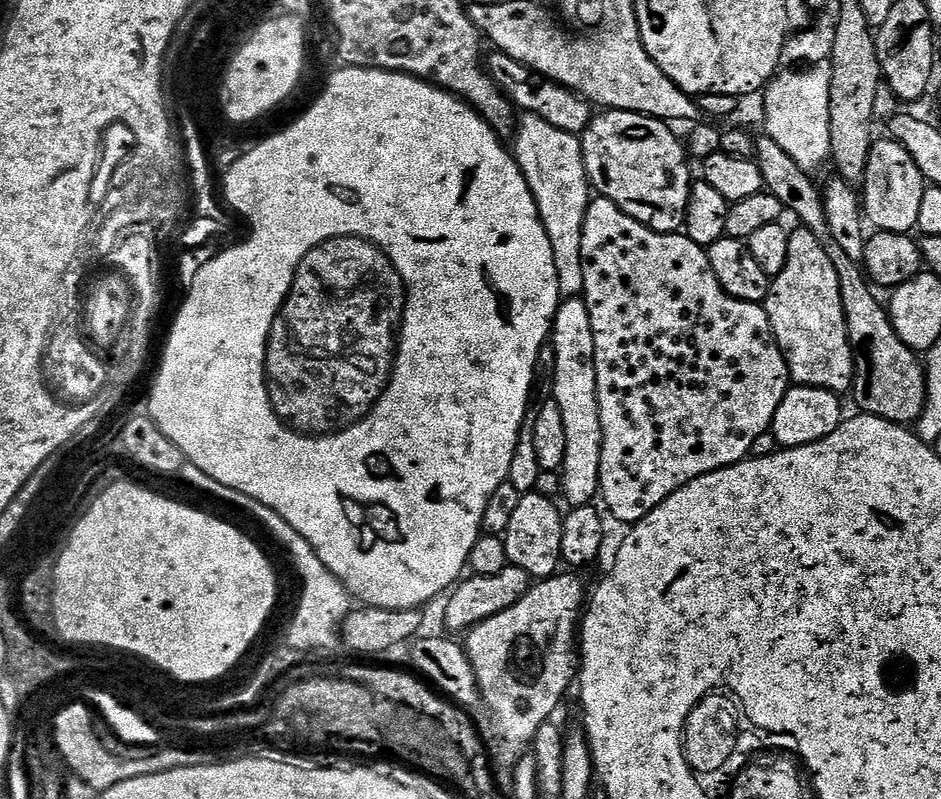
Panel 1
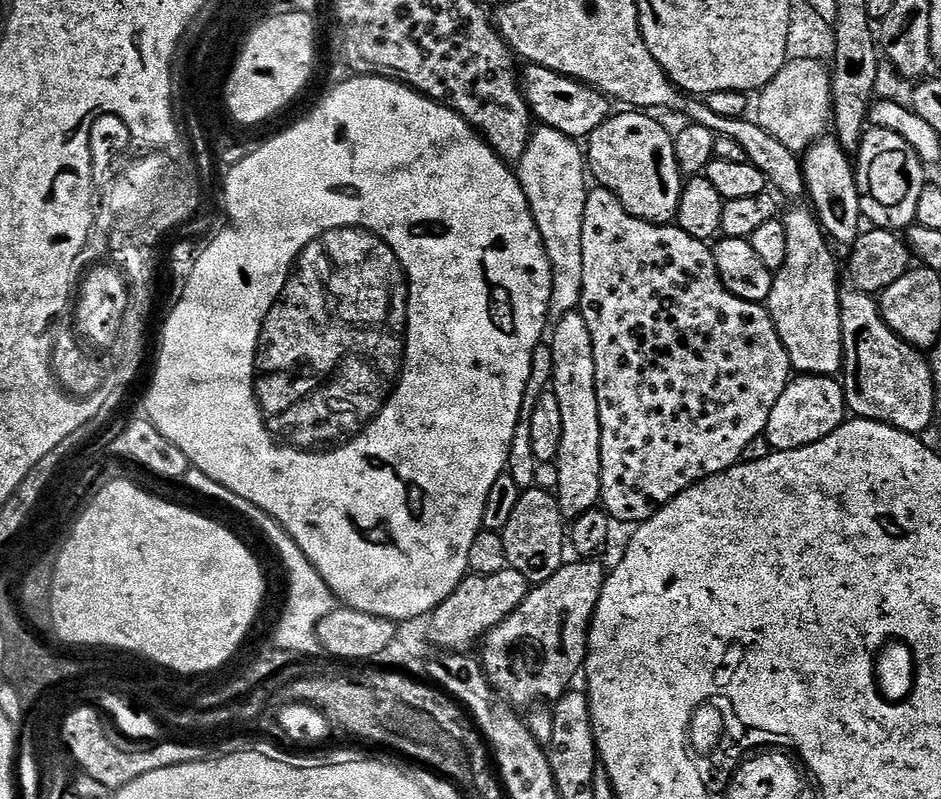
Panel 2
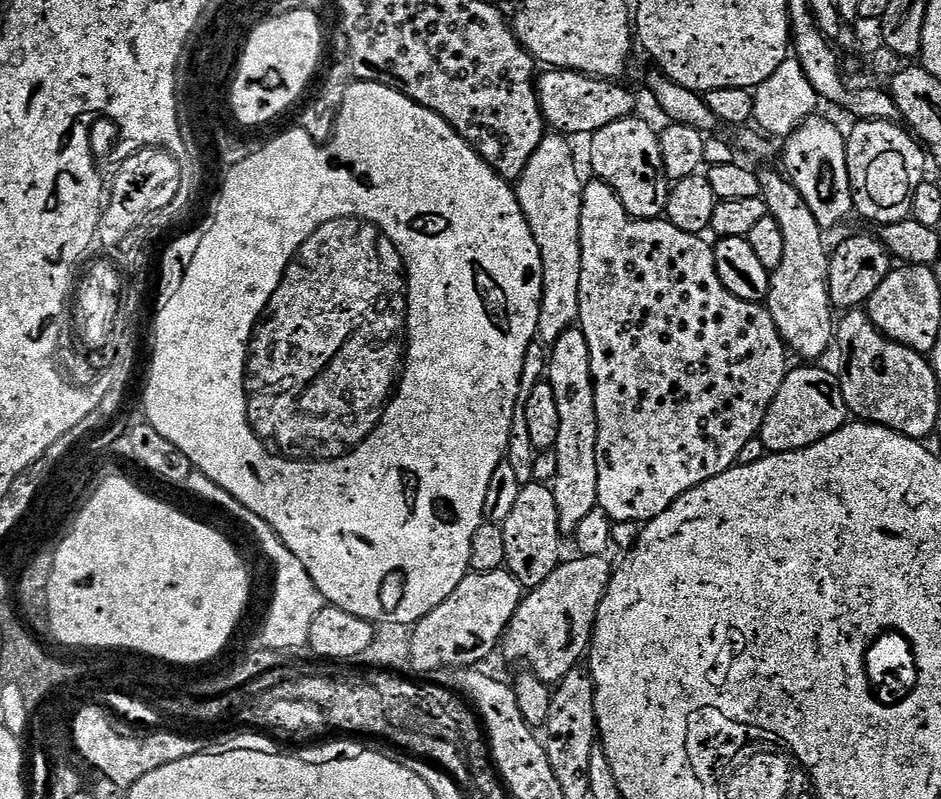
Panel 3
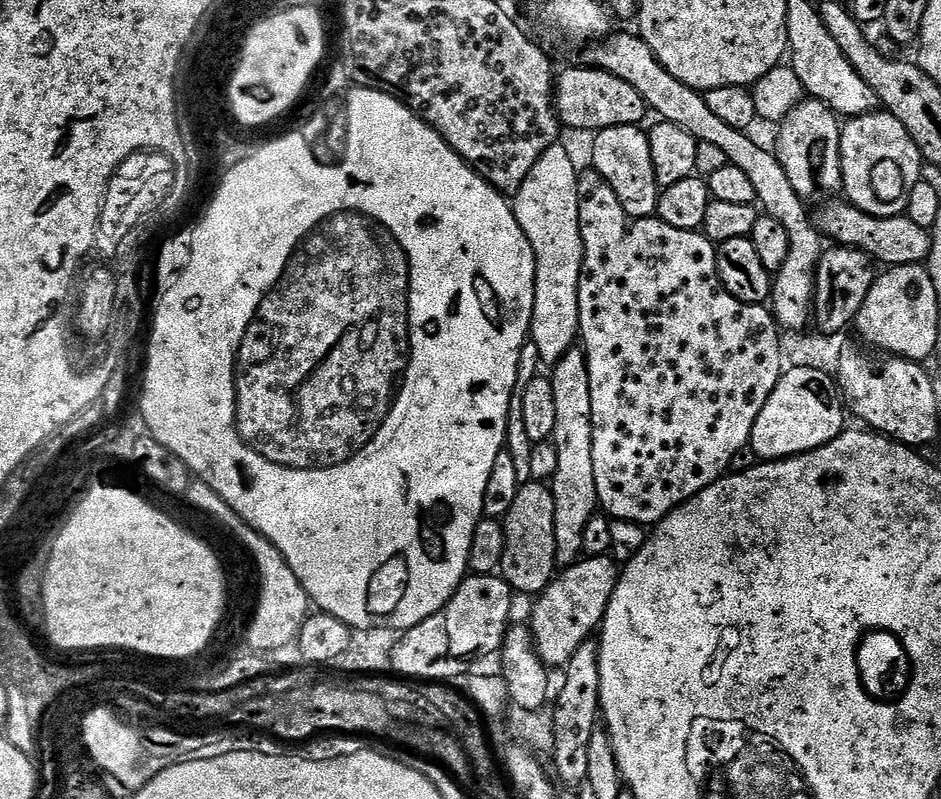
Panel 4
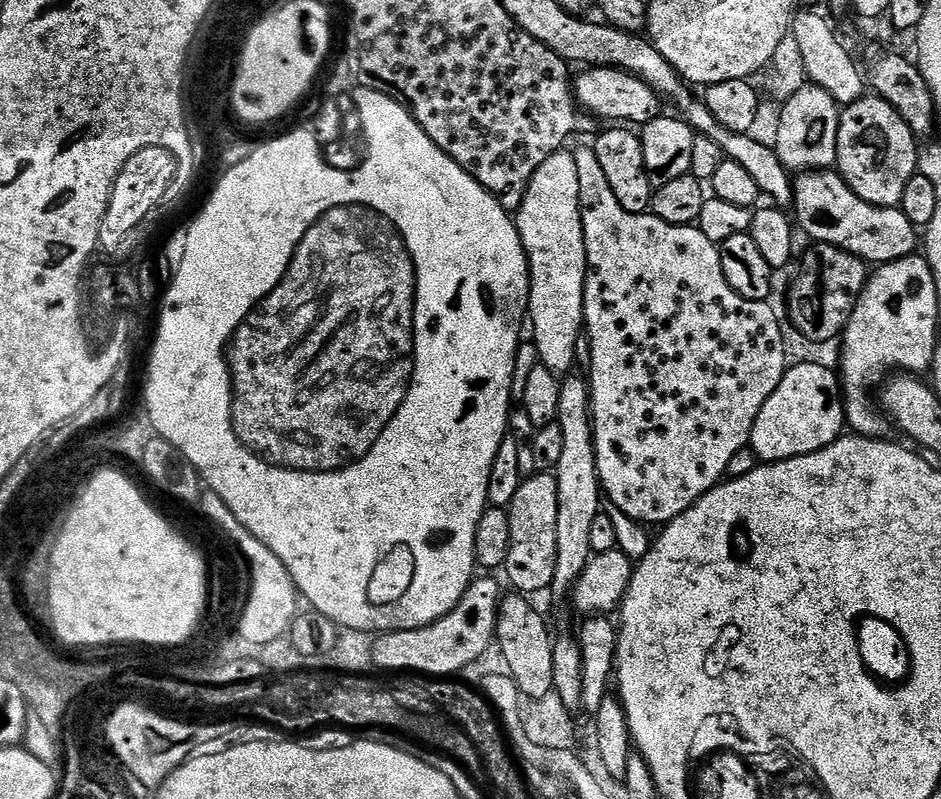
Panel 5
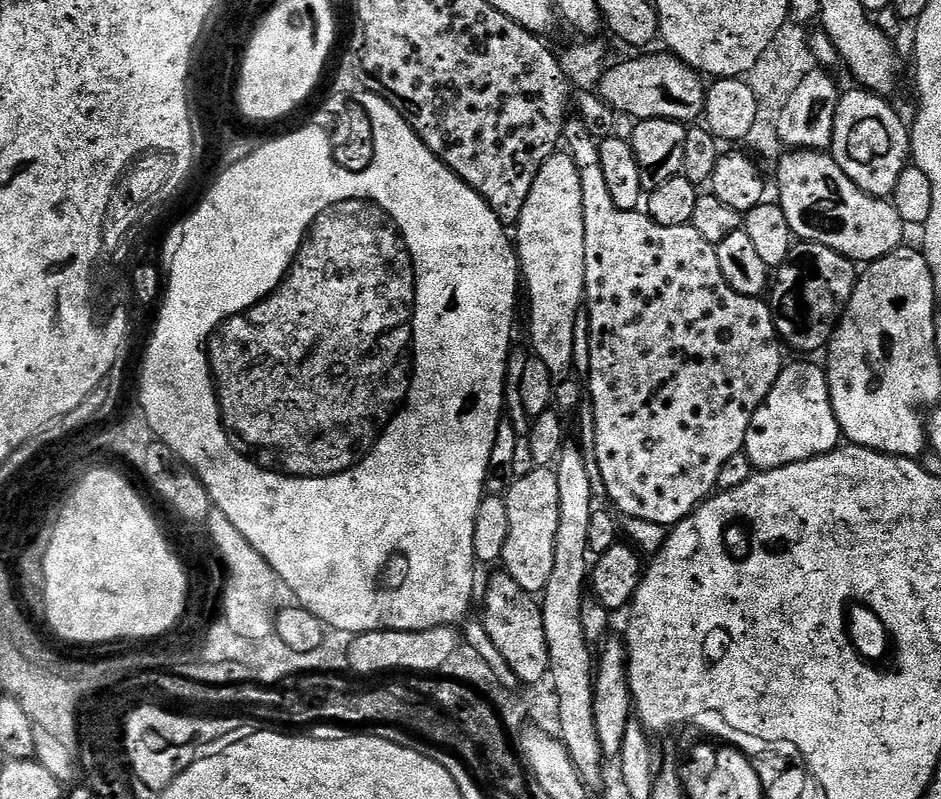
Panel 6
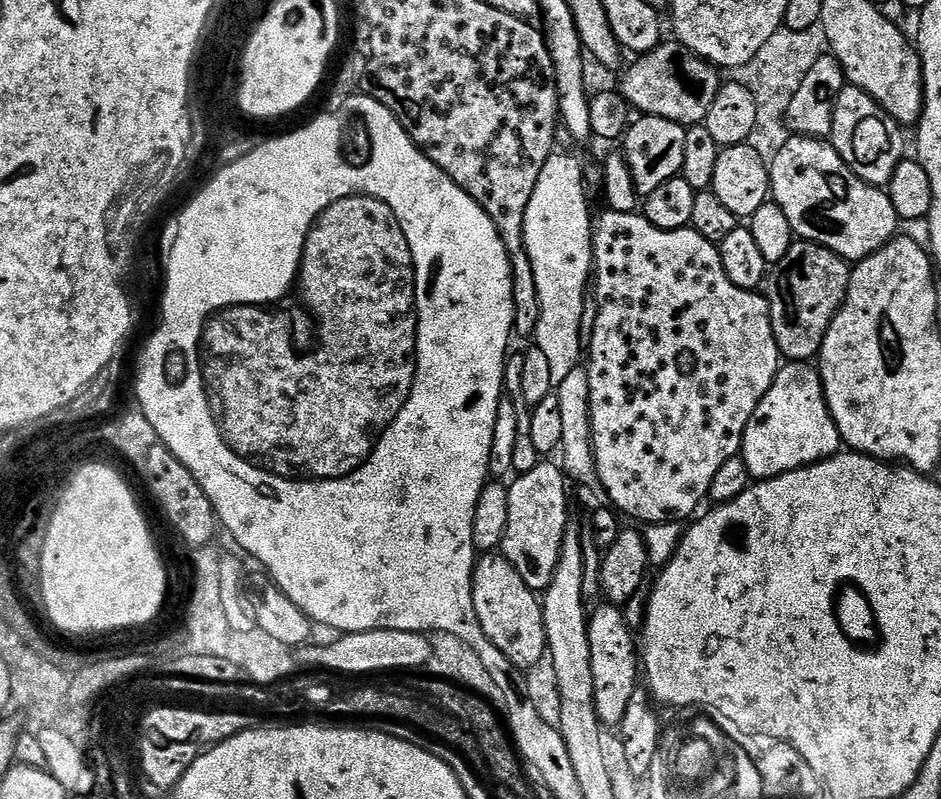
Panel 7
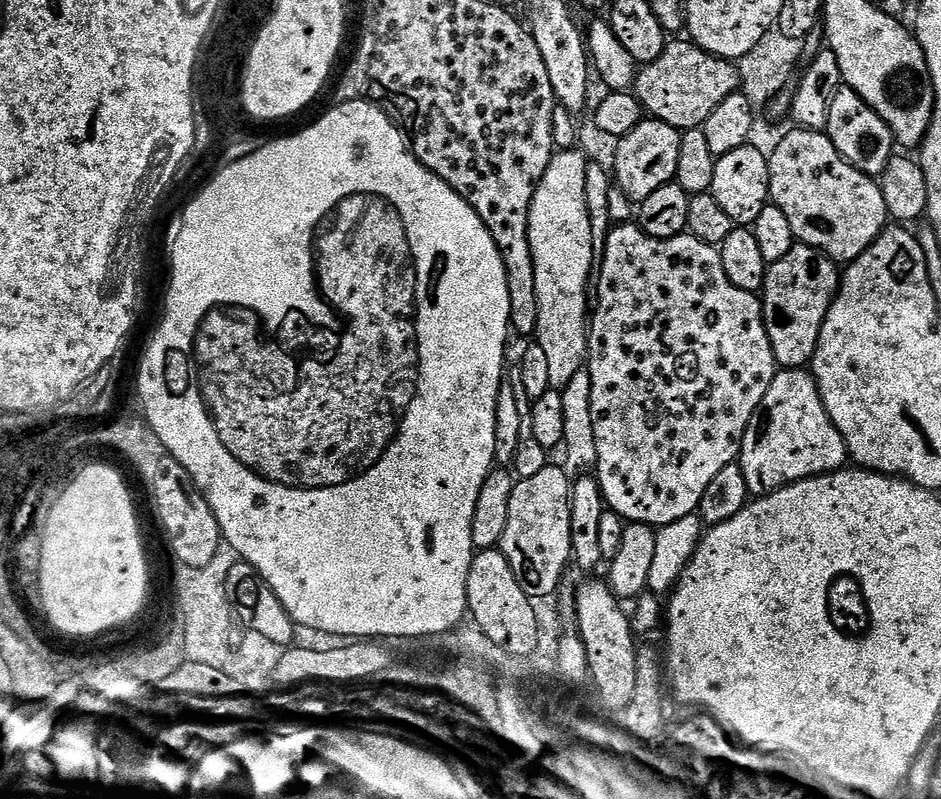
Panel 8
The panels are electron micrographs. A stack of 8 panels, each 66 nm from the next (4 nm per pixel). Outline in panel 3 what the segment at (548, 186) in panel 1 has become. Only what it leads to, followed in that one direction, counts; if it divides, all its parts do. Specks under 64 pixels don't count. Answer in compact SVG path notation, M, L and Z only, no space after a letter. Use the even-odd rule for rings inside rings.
M560 134L545 135L534 150L534 158L526 166L515 185L522 214L538 242L544 271L544 293L540 303L539 339L552 346L557 338L580 319L580 279L582 250L580 249L580 207L584 184L576 169L569 141Z

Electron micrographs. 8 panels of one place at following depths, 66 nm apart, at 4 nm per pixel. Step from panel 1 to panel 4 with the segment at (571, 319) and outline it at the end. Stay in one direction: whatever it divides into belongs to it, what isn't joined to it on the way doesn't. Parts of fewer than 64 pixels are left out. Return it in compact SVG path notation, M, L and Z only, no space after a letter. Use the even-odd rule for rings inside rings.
M572 347L553 367L551 377L558 413L555 428L561 435L560 440L558 438L555 443L558 450L558 470L550 481L554 498L556 563L567 566L581 559L586 522L590 522L590 518L598 512L593 454L593 398L590 393L588 357L583 347Z

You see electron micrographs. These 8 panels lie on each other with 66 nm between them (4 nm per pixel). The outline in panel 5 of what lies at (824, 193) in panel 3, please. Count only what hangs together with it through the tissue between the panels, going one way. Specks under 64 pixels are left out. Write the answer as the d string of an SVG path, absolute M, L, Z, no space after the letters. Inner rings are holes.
M806 82L783 101L775 149L788 171L828 170L835 165L841 111L839 103L828 91L811 82Z

